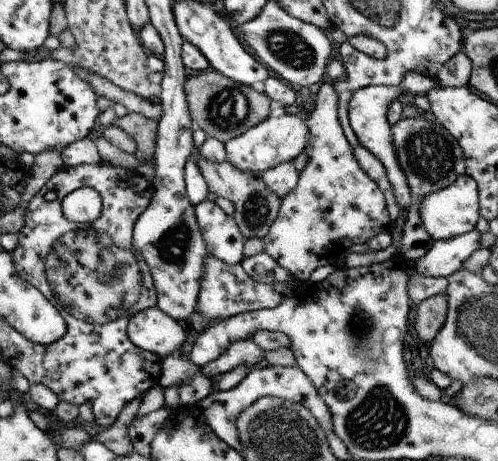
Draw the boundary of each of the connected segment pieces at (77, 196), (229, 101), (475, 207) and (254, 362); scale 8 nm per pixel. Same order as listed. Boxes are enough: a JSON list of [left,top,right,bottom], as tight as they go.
[[62,187,104,226],[185,70,270,144],[420,174,479,240],[204,340,269,378]]

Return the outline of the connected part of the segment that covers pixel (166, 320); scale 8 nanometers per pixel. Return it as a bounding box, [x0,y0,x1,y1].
[128,306,186,358]

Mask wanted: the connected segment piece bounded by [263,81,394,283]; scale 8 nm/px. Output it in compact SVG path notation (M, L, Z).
M324 82L317 95L313 97L315 99L315 108L313 112L310 114L309 118L306 119L306 122L310 125L309 128L309 144L306 145L306 148L303 150L308 156L308 162L306 166L301 170L301 180L294 188L294 192L290 192L290 194L286 194L284 198L281 199L281 208L280 214L278 214L277 220L274 221L273 226L270 228L270 232L268 236L264 237L264 253L268 253L280 266L286 268L294 278L296 278L300 283L303 281L308 281L310 278L310 274L316 268L325 266L329 264L327 254L339 253L344 256L347 253L351 253L351 246L354 244L364 244L370 242L371 238L376 238L379 234L382 233L390 233L394 224L392 220L390 220L388 206L386 204L386 196L384 196L383 190L380 190L380 186L378 186L362 169L358 164L357 157L354 154L353 148L350 146L349 140L346 138L344 134L344 130L342 130L342 126L340 124L340 118L338 114L338 94L336 90L334 90L334 84L330 82Z

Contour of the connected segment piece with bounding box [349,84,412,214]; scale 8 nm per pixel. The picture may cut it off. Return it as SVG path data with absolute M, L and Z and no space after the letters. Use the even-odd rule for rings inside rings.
M400 84L399 86L390 85L372 85L366 88L361 88L354 93L354 96L350 98L349 104L349 122L351 124L352 130L356 133L356 136L360 139L361 145L366 147L384 166L386 174L388 175L388 180L394 188L394 194L400 202L400 206L404 208L404 214L408 214L408 208L412 204L412 194L410 192L410 187L398 164L398 158L396 158L396 152L394 152L394 146L392 146L392 130L391 125L389 125L386 119L386 111L388 105L394 102L394 98L398 97L400 94L407 93L406 88Z

